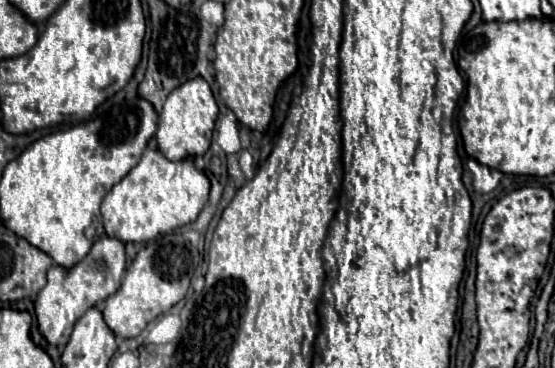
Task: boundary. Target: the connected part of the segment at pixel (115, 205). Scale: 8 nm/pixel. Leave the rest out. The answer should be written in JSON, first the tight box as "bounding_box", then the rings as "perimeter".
{"bounding_box":[102,150,210,242],"perimeter":[[[146,150],[142,154],[142,160],[128,172],[124,180],[120,180],[102,200],[102,220],[104,230],[108,236],[118,238],[122,242],[148,242],[172,232],[176,228],[186,226],[194,222],[202,210],[202,206],[208,202],[210,194],[210,180],[204,170],[198,170],[194,164],[194,158],[184,158],[178,162],[168,160],[160,150]]]}

